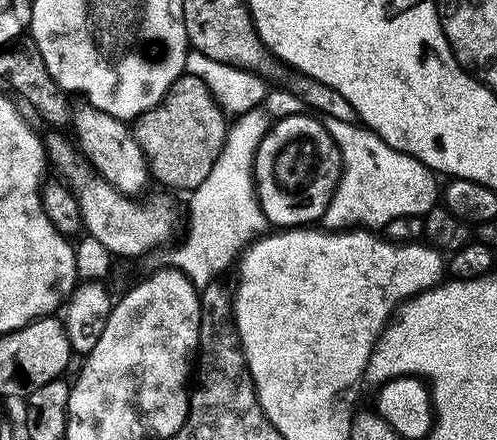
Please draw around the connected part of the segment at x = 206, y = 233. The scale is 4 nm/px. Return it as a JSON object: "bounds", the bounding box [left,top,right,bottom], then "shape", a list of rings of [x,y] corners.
{"bounds":[169,107,271,289],"shape":[[[264,107],[252,108],[240,113],[237,121],[229,124],[229,133],[225,136],[223,150],[219,150],[219,158],[215,158],[215,166],[211,166],[211,174],[199,182],[197,188],[192,189],[189,200],[189,229],[185,232],[185,241],[170,254],[169,260],[174,269],[182,272],[197,289],[207,287],[218,279],[217,275],[238,259],[238,256],[247,248],[250,242],[258,239],[259,234],[264,233],[267,221],[261,203],[257,201],[257,186],[253,182],[253,163],[259,142],[268,134],[271,127],[271,119],[265,113]]]}

